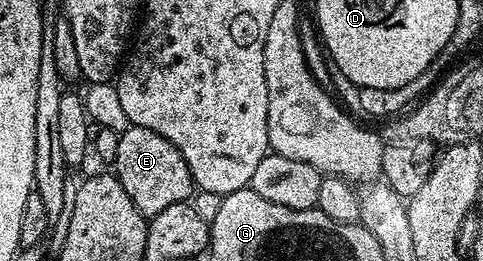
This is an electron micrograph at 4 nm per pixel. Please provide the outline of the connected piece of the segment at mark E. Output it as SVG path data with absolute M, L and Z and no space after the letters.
M129 125L120 134L114 173L122 188L126 188L126 196L134 200L134 208L149 220L162 212L162 208L170 208L170 204L188 202L194 193L190 168L186 160L182 160L182 152L178 152L170 140L158 136L158 132L150 132L150 128Z

